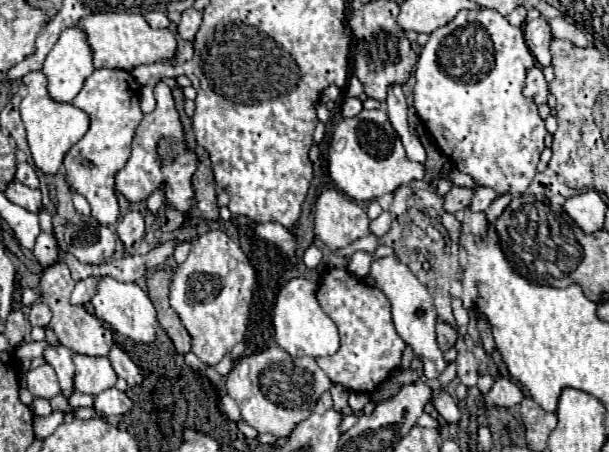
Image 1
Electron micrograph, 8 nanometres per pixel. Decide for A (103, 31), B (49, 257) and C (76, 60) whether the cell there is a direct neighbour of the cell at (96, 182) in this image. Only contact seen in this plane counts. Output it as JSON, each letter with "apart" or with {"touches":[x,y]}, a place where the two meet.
{"A":{"touches":[113,68]},"B":"apart","C":{"touches":[83,84]}}

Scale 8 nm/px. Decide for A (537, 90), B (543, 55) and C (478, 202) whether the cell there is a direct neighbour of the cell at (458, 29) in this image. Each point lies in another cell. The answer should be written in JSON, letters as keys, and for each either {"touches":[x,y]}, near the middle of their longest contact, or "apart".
{"A":{"touches":[523,87]},"B":{"touches":[528,46]},"C":{"touches":[489,188]}}

